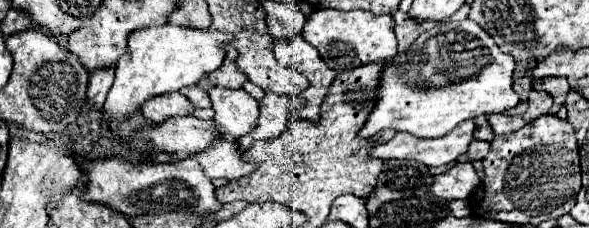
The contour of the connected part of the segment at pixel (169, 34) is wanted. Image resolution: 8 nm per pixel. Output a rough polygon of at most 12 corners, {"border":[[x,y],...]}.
{"border":[[132,32],[104,102],[110,120],[220,68],[222,32]]}

